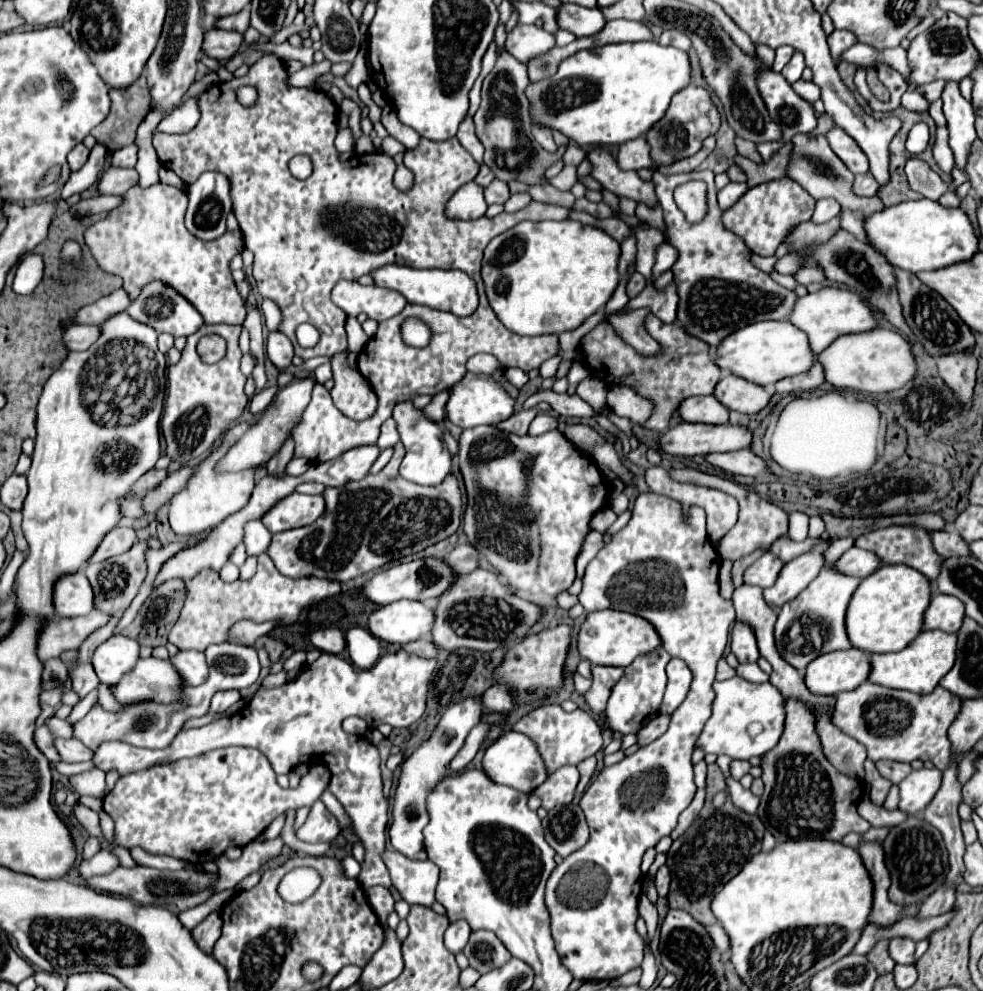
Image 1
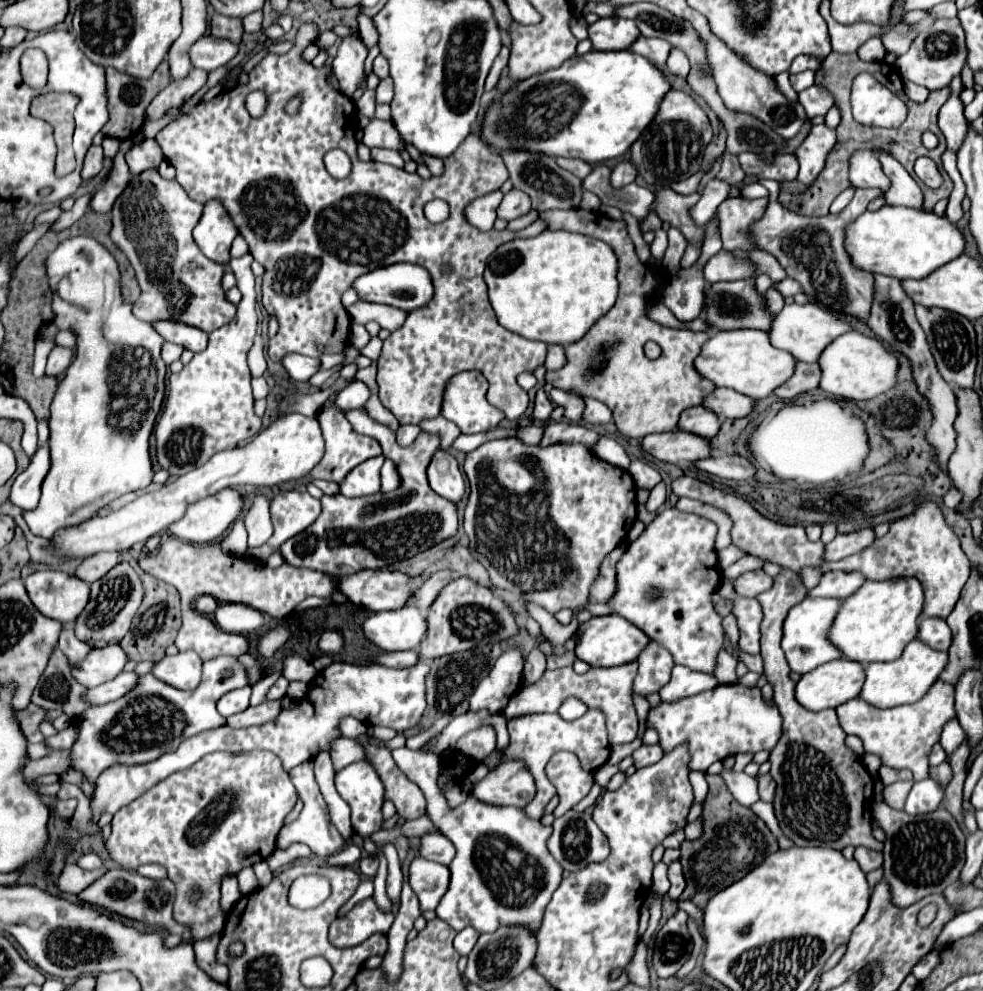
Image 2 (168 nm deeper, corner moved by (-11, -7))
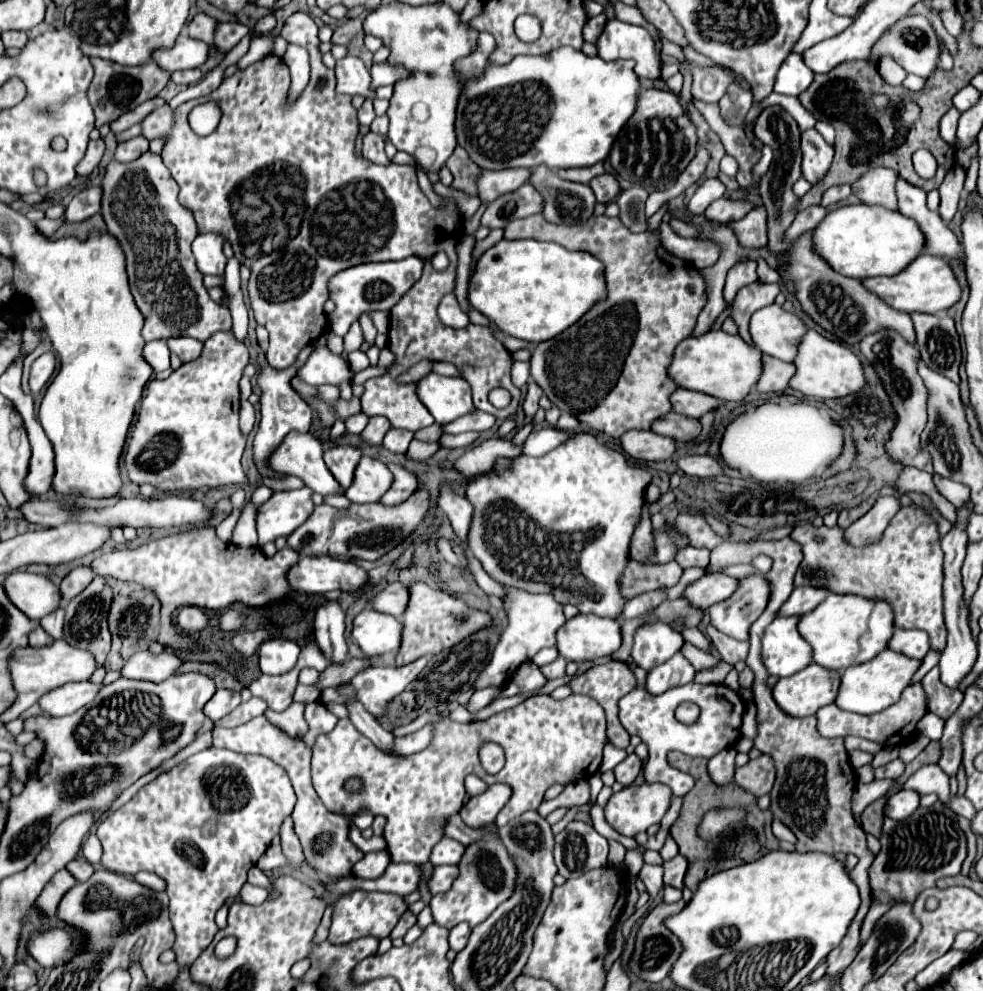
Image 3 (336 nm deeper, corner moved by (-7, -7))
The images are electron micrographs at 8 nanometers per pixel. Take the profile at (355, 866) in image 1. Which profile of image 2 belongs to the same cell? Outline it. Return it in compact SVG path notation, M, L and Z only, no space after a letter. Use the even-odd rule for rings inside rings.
M364 855L364 857L360 859L360 871L362 871L366 877L374 877L376 871L378 871L378 857Z

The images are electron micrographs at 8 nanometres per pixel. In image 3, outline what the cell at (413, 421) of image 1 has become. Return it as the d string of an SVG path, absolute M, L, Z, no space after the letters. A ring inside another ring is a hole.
M450 483L440 493L438 499L440 509L446 513L446 517L452 523L452 529L460 541L468 541L468 531L470 531L470 521L472 521L472 503L466 497L454 495L450 491Z

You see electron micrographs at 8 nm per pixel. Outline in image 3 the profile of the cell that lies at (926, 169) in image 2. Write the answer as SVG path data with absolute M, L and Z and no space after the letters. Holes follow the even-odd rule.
M920 149L920 151L914 153L912 159L914 159L914 169L916 169L916 173L920 177L924 177L924 179L934 177L934 173L936 173L936 159L932 157L930 151Z

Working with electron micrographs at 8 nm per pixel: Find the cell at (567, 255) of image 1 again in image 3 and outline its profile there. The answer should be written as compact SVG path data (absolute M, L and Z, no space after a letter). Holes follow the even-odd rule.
M502 239L492 245L476 263L468 285L468 301L474 309L486 315L500 331L530 343L542 343L556 333L574 325L594 303L604 297L604 265L590 253L568 251L556 243L542 243L536 239Z

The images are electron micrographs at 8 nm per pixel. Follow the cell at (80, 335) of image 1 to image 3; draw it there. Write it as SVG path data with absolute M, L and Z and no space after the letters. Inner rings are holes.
M44 353L40 355L32 367L30 367L30 377L28 377L28 387L32 393L38 393L46 381L50 379L50 375L54 373L54 367L56 367L56 357L54 353Z

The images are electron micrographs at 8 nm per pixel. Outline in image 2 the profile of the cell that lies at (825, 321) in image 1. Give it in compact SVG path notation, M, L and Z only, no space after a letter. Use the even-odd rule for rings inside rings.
M806 303L806 305L786 305L774 319L772 329L770 329L770 339L772 345L776 345L778 349L788 349L798 361L806 361L806 363L816 363L822 355L822 351L842 333L854 331L854 327L846 321L840 319L832 309L820 305L820 303Z

